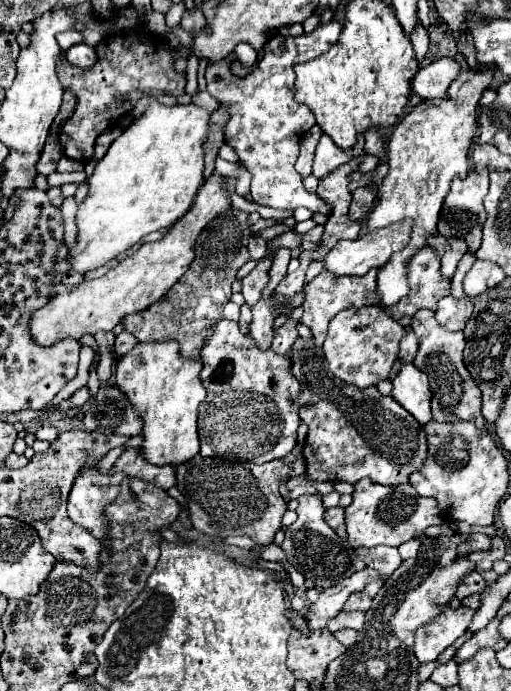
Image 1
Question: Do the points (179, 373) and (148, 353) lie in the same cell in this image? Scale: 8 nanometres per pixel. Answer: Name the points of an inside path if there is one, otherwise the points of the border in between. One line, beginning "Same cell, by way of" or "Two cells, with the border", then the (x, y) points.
Same cell, by way of (180, 375), (161, 374)

